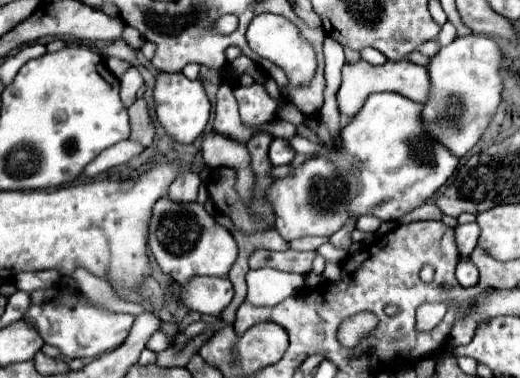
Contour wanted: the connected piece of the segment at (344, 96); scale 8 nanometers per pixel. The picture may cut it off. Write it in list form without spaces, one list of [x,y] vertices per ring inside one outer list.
[[[357,61],[357,63],[345,63],[343,67],[343,83],[337,91],[337,105],[339,111],[347,117],[357,115],[357,111],[361,109],[361,105],[365,103],[365,97],[369,97],[369,93],[379,93],[379,91],[393,91],[393,93],[401,93],[413,101],[425,103],[429,97],[429,75],[427,69],[421,65],[415,65],[411,61],[387,61],[385,65],[373,67],[365,61]]]

